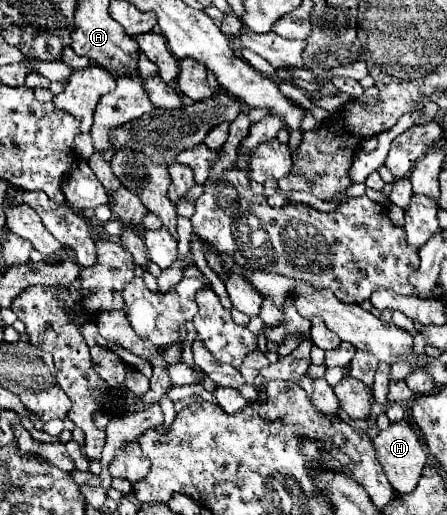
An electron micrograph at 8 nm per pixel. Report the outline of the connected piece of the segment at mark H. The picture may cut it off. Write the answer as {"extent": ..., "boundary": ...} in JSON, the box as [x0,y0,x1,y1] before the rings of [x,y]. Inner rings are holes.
{"extent":[372,419,426,493],"boundary":[[[404,419],[390,423],[390,427],[386,431],[380,431],[378,437],[374,437],[372,441],[374,441],[374,447],[376,447],[378,461],[384,467],[384,473],[386,473],[388,481],[392,483],[392,487],[398,493],[414,491],[414,487],[416,487],[416,483],[422,475],[422,469],[426,465],[426,447],[424,447],[422,439],[416,435],[412,423],[408,423]]]}

